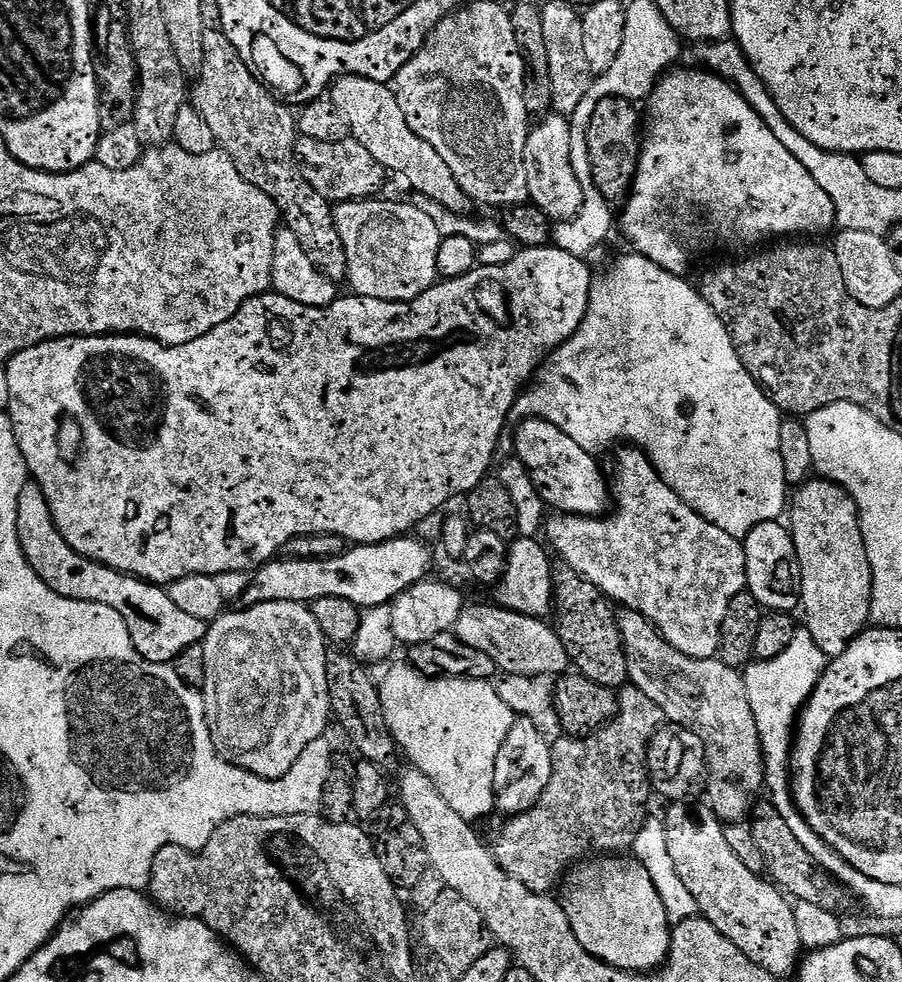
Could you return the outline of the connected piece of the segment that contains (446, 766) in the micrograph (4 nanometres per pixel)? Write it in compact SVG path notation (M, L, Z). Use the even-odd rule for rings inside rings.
M401 662L401 664L394 665L385 674L384 684L382 680L382 695L392 725L392 737L396 739L399 751L403 755L405 752L412 759L409 760L411 767L422 770L422 774L426 774L426 778L430 778L430 782L434 782L434 786L438 786L438 794L442 794L442 798L446 798L446 802L450 802L454 814L462 814L462 818L466 818L470 822L477 822L476 820L482 819L483 816L493 815L496 807L494 766L498 762L498 750L502 750L502 742L506 742L506 734L510 734L510 726L514 719L510 706L506 706L506 702L502 702L502 698L498 698L495 683L487 680L446 680L423 676L412 664Z

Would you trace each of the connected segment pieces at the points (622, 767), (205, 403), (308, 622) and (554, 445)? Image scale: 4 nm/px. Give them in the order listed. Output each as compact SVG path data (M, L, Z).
M625 686L616 698L616 717L605 728L589 736L555 741L550 786L542 790L542 798L530 811L516 813L496 836L494 855L500 868L530 890L548 894L573 864L593 854L624 854L635 849L638 830L650 816L648 799L654 796L648 781L648 747L665 723L661 707L653 699L646 698L636 687Z
M555 246L520 248L515 258L502 266L477 266L462 277L441 279L413 301L379 301L378 298L347 294L348 296L341 295L325 308L308 308L300 302L291 301L290 298L282 297L279 293L269 290L260 296L250 298L240 307L238 314L234 314L234 318L222 322L222 326L214 326L214 330L210 330L210 334L202 334L202 338L194 338L194 342L186 342L182 346L170 346L157 340L151 340L148 336L135 334L63 336L57 340L44 340L38 346L30 346L6 361L10 378L10 402L6 411L11 419L16 441L24 455L31 479L42 490L42 494L46 494L46 502L52 511L52 521L56 523L56 529L60 531L62 538L66 538L68 545L74 550L78 550L78 554L91 560L97 560L100 564L110 566L119 572L125 572L128 576L147 580L149 584L167 586L191 576L217 576L227 572L251 573L273 559L279 553L280 548L286 546L286 542L290 542L290 538L298 538L306 534L338 534L352 546L381 544L411 533L408 532L411 528L419 529L423 525L424 519L428 516L435 516L441 511L440 507L443 504L450 503L455 496L467 497L468 493L474 491L489 475L488 467L491 466L492 459L496 456L496 447L500 444L500 435L503 434L504 427L510 424L516 397L535 376L536 369L544 363L544 359L576 333L586 314L588 299L592 293L594 272L591 272L584 264L587 263L581 257L566 254L566 250Z
M266 602L265 604L255 604L253 608L241 607L239 611L225 611L224 615L218 617L217 620L211 621L208 633L204 635L202 641L206 654L206 678L202 685L206 722L210 726L210 738L218 750L218 754L227 764L233 764L235 768L261 776L263 780L277 780L290 774L290 770L296 765L298 758L302 758L302 754L306 750L306 746L310 746L310 742L314 742L329 731L327 729L328 720L330 724L333 719L332 703L326 682L326 658L330 645L324 639L322 630L318 630L318 622L314 622L314 614L309 605L294 602Z
M521 420L516 427L516 456L520 459L522 467L528 471L536 492L546 503L560 514L570 516L594 516L603 517L610 508L610 484L606 479L606 472L600 469L600 464L593 453L582 450L570 434L562 434L558 426L554 426L545 420Z

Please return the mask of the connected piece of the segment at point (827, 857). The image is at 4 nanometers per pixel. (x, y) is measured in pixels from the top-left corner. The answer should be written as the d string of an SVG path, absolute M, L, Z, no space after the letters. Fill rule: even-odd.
M797 627L794 642L778 654L778 658L756 660L743 669L742 675L746 686L746 696L749 698L750 709L753 710L754 720L757 722L758 738L761 740L761 752L764 755L764 782L766 792L772 796L770 803L776 807L778 814L782 814L786 826L794 830L798 843L814 858L825 872L836 874L842 868L840 855L822 842L818 834L805 822L804 816L796 808L792 795L790 779L790 765L794 751L794 733L798 727L798 717L804 711L804 706L812 696L816 683L826 667L826 657L822 650L818 650L818 642L810 638L810 630L806 627Z

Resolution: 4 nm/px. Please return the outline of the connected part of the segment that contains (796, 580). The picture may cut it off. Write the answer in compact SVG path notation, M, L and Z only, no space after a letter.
M771 520L762 522L750 530L748 536L743 537L744 553L746 554L746 578L748 579L747 591L760 603L760 607L768 612L795 613L800 608L800 587L802 586L802 574L798 566L798 554L794 550L791 531L783 528L783 523Z

